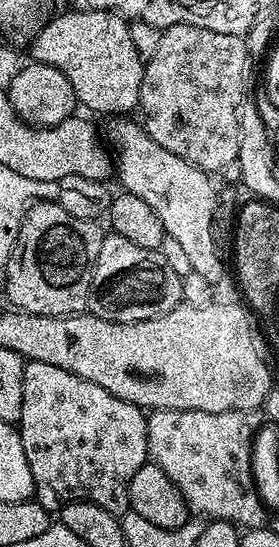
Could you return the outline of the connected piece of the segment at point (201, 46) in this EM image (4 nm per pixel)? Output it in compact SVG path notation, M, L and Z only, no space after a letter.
M174 24L161 30L158 49L144 64L140 85L139 113L144 113L144 131L166 152L182 156L205 172L224 170L235 163L239 156L241 132L240 109L242 100L250 97L248 81L252 78L254 60L248 55L248 43L241 35L226 32L210 32L210 28L198 28L194 24Z

